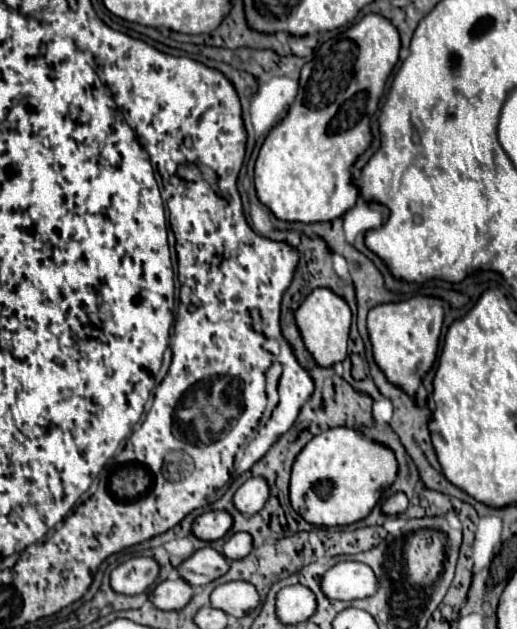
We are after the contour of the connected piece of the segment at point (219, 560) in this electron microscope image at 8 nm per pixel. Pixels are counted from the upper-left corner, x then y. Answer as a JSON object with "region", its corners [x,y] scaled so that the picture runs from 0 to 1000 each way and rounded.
{"region":[[[397,868],[362,887],[346,900],[346,909],[369,932],[389,932],[389,928],[404,928],[404,925],[427,919],[431,913],[439,913],[443,890],[416,871]]]}

